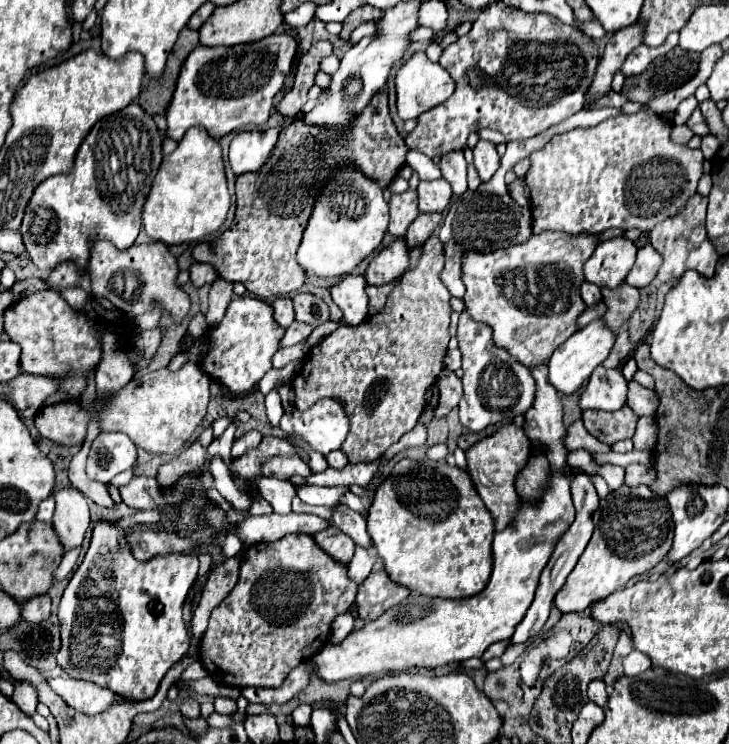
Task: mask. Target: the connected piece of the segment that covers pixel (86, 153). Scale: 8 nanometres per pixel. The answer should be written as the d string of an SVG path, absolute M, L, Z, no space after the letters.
M138 103L98 121L80 145L74 169L40 183L26 207L20 233L32 263L44 273L68 261L86 271L94 241L106 239L118 249L132 247L142 229L142 207L160 165L162 135Z

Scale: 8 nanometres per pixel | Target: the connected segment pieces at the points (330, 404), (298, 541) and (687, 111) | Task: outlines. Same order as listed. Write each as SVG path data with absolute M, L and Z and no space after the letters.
M322 399L306 411L286 411L280 419L280 427L284 433L298 433L316 451L328 455L342 447L342 441L350 433L350 419L336 401Z
M286 535L274 543L250 545L240 557L240 577L232 593L212 611L208 629L202 637L200 659L212 679L230 687L264 687L276 689L288 673L302 661L328 645L330 625L340 615L350 611L356 599L358 585L346 577L346 565L322 553L310 535Z
M690 95L688 99L684 99L684 101L678 105L678 109L676 109L674 123L676 123L676 125L684 125L686 119L692 115L692 111L694 111L696 107L698 107L698 101L696 101L694 95Z

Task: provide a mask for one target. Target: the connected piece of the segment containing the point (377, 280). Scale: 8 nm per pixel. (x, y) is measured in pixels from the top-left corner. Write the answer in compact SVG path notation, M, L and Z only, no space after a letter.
M396 239L390 247L382 249L366 269L370 285L386 285L400 279L410 267L410 249L404 239Z

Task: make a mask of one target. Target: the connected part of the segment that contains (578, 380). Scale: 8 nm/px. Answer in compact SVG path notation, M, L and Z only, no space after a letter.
M594 321L582 329L578 329L566 343L562 343L548 361L548 381L558 389L560 395L572 395L576 393L582 383L590 377L590 373L608 357L612 345L614 345L614 333L604 327L602 321Z

